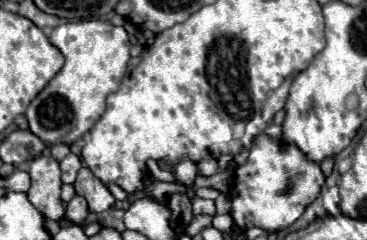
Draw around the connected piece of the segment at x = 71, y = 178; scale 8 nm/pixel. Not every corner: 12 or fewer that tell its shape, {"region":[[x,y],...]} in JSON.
{"region":[[70,153],[60,161],[62,183],[74,183],[82,161]]}

